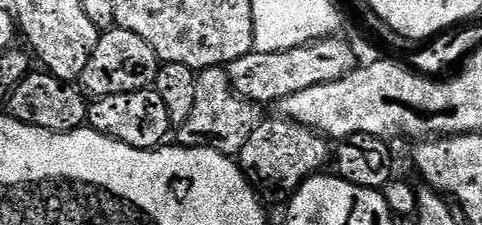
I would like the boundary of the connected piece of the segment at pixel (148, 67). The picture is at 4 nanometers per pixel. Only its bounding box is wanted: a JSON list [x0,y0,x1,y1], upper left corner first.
[78,27,162,101]

